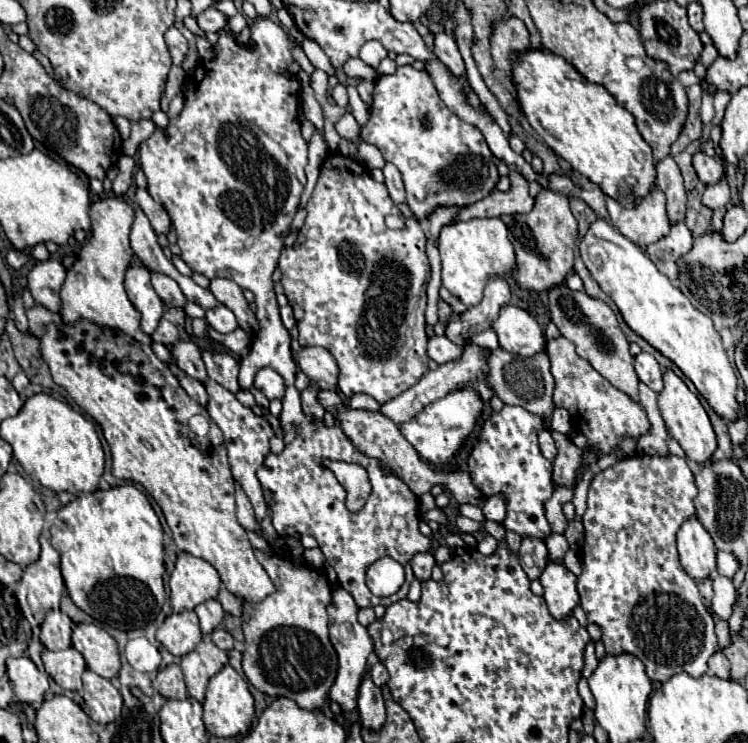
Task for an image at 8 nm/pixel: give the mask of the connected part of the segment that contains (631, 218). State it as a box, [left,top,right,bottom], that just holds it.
[605,187,669,249]

